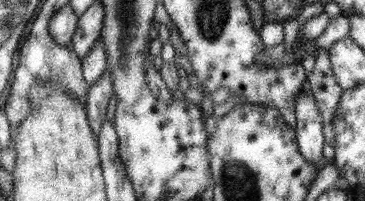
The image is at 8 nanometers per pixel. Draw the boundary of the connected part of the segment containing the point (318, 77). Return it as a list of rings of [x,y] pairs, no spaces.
[[[328,50],[319,52],[313,71],[307,76],[307,81],[311,86],[311,91],[313,91],[321,119],[323,119],[323,133],[326,143],[335,147],[333,115],[337,115],[337,105],[341,101],[343,90],[333,76]]]

